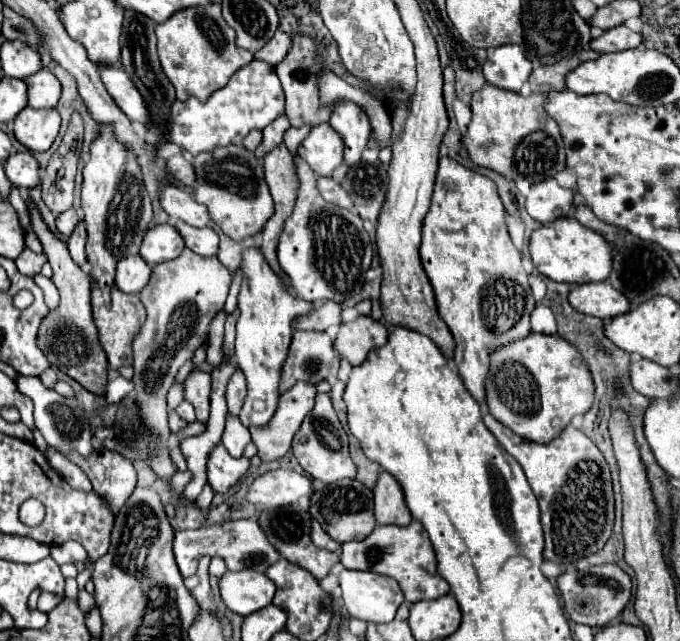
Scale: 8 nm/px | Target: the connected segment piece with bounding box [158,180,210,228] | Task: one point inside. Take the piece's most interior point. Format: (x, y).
(179, 204)

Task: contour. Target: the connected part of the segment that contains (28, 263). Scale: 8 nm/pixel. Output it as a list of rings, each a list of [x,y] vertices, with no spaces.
[[[26,248],[26,250],[16,258],[18,270],[20,270],[22,274],[26,274],[26,276],[36,276],[36,274],[40,274],[40,270],[42,270],[44,264],[46,264],[46,254],[44,254],[44,252],[42,252],[42,254],[36,254],[36,252],[32,252],[30,248]]]

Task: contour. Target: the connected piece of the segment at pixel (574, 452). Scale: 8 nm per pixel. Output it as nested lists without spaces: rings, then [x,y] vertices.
[[[484,414],[486,428],[522,466],[532,492],[540,504],[546,538],[544,558],[552,562],[578,562],[604,548],[614,526],[614,492],[610,466],[598,446],[578,428],[566,426],[550,444],[538,444],[516,436],[492,414]]]

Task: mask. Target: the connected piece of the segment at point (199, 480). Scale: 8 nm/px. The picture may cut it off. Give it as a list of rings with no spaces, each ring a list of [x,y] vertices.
[[[228,364],[228,366],[220,366],[218,370],[212,372],[212,384],[210,394],[210,418],[206,422],[206,430],[198,436],[190,436],[190,438],[184,438],[180,442],[180,450],[182,450],[182,456],[186,458],[186,464],[188,464],[188,470],[192,474],[192,480],[186,484],[184,488],[184,498],[186,502],[194,502],[198,498],[198,494],[202,492],[202,486],[206,484],[206,460],[208,460],[208,452],[214,448],[221,441],[221,437],[225,427],[227,404],[225,399],[226,382],[230,380],[230,376],[234,374],[236,366],[234,364]]]

